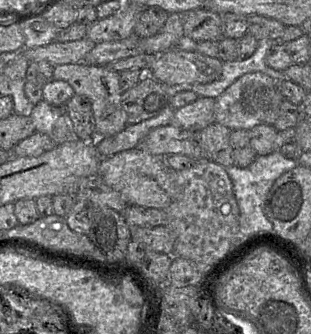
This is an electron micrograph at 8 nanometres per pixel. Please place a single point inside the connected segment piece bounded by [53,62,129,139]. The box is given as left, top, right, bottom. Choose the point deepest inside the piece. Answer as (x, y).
(100, 85)

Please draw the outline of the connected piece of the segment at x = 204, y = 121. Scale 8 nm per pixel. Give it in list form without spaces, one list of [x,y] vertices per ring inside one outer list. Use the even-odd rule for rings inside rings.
[[[198,97],[176,109],[171,124],[191,132],[200,132],[215,122],[215,101],[209,97]]]

